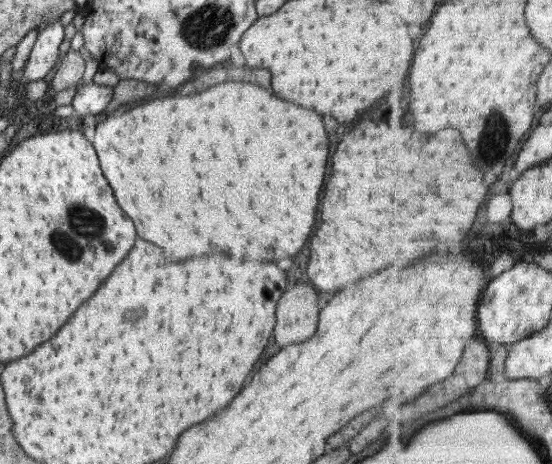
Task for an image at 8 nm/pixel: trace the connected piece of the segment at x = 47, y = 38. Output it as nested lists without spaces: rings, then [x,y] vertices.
[[[59,20],[53,21],[45,30],[38,32],[36,43],[28,56],[28,61],[23,68],[24,73],[18,83],[28,84],[30,82],[43,80],[58,62],[60,56],[60,45],[64,39],[64,29]]]

